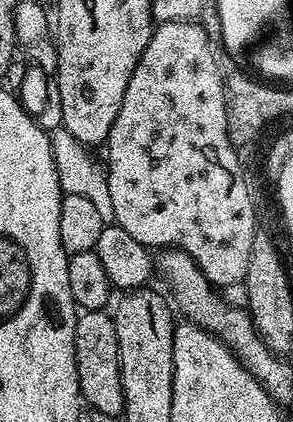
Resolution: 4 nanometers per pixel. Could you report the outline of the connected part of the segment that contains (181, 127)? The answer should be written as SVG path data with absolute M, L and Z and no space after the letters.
M199 21L190 22L162 22L153 29L150 40L146 44L146 48L142 52L142 56L138 60L138 64L134 68L134 72L130 76L130 84L126 84L126 96L122 96L122 108L118 108L118 116L114 116L114 124L108 133L108 141L106 149L108 149L108 158L106 157L106 169L108 172L108 187L110 188L110 201L114 204L114 216L116 217L115 225L121 230L125 230L130 236L134 236L134 240L138 240L138 244L149 248L179 248L185 250L190 257L198 264L198 268L202 268L202 272L212 281L212 285L217 288L225 288L224 286L239 287L246 276L246 268L250 268L250 244L254 244L254 236L258 229L256 223L256 206L252 203L252 194L248 191L248 182L244 179L244 166L240 163L237 147L232 145L230 136L228 135L228 109L226 108L226 96L224 95L224 75L220 73L220 64L218 61L217 51L214 49L214 43L208 39L208 34L200 25Z

